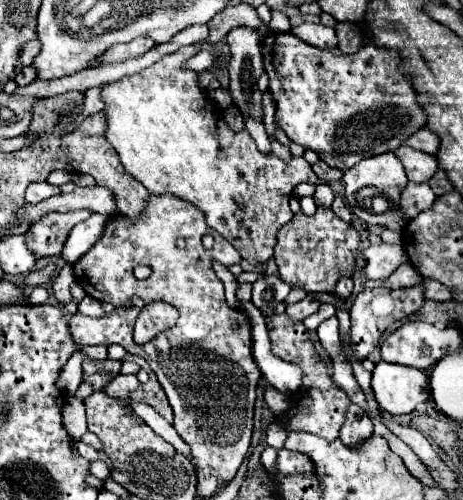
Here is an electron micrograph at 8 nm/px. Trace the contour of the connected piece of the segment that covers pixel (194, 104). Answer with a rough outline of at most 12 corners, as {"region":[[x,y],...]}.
{"region":[[186,45],[104,83],[106,139],[264,263],[318,177],[230,129]]}

